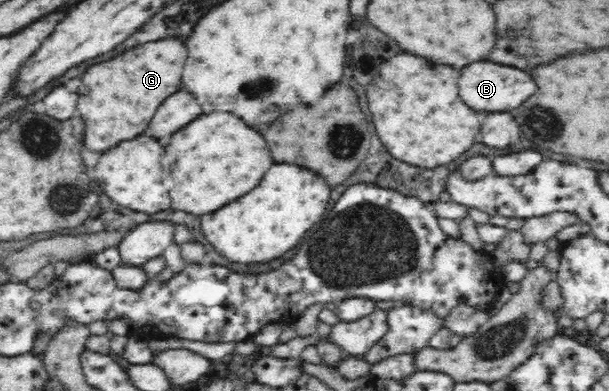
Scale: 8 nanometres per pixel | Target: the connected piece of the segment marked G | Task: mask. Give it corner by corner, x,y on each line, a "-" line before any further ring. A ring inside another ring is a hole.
159,40
127,50
115,60
91,66
83,74
79,92
79,114
85,120
85,148
91,152
107,152
123,140
141,136
157,110
157,106
179,92
181,72
185,64
185,48
179,40

